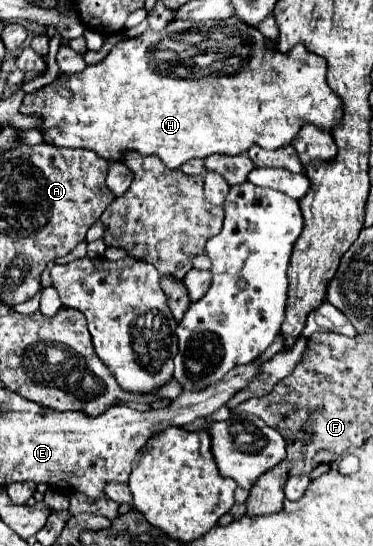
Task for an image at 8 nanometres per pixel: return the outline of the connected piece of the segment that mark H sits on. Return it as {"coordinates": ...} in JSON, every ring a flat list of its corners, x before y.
{"coordinates":[[231,17,231,31,225,31,219,21,213,21,213,23,171,21,159,33,145,31,143,35,139,35,135,39,123,39,97,65,89,65,89,67,85,67,85,71,81,71,77,75,61,73,61,75,57,75,57,79,53,83,45,85,43,89,39,89,35,93,29,93,23,99,21,111,25,115,39,115,39,117,43,117,41,133,43,133,45,141,51,143,51,145,95,149,101,157,105,157,105,159,113,157,115,161,119,161,125,151,135,149,141,155,157,155,169,169,177,169,181,163,185,163,185,161,189,161,193,157,203,159,203,157,213,155,213,153,237,155,237,153,245,153,253,145,259,145,263,149,277,149,277,147,291,145,295,141,295,137,299,135,299,131,303,129,303,125,307,125,307,123,311,123,311,125,315,125,315,127,319,127,323,131,331,131,341,121,341,107,343,107,343,103,341,103,339,95,335,95,335,91,331,91,329,85,327,85,327,79,325,79,325,59,323,57,307,51,307,47,303,47,303,43,295,45,287,53,281,53,277,49,277,41,267,41,267,37,263,37,261,31,249,27,247,23,241,23,237,17]]}

